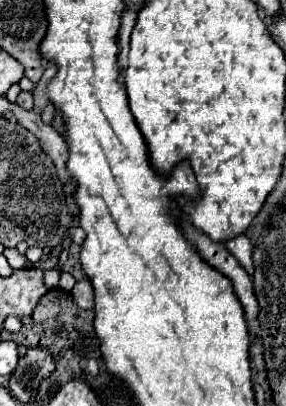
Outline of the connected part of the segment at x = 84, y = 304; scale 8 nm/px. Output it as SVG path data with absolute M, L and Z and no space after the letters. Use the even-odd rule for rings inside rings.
M79 280L75 284L75 288L71 290L71 296L77 302L77 306L81 306L85 310L91 310L95 306L95 302L93 302L93 286L91 286L89 280Z

